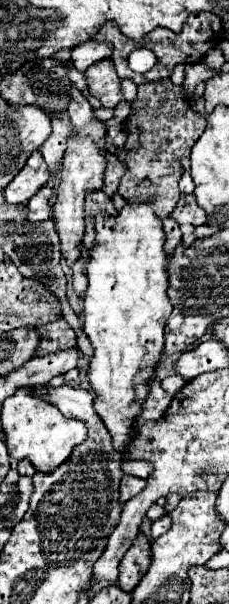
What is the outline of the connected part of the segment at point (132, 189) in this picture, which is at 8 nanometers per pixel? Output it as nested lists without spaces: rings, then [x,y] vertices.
[[[171,79],[141,83],[131,105],[131,113],[125,121],[127,141],[113,153],[125,165],[125,175],[121,177],[119,185],[123,199],[151,201],[155,205],[155,213],[161,215],[161,219],[169,217],[181,195],[181,159],[189,157],[189,151],[205,131],[205,125],[205,117],[193,111],[189,101],[183,97],[183,87],[175,85]]]

